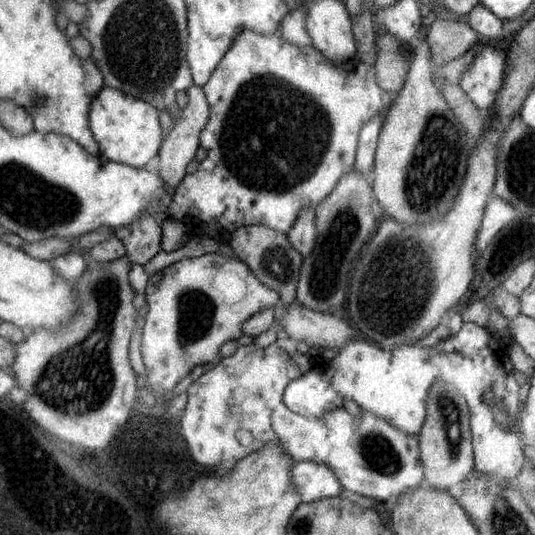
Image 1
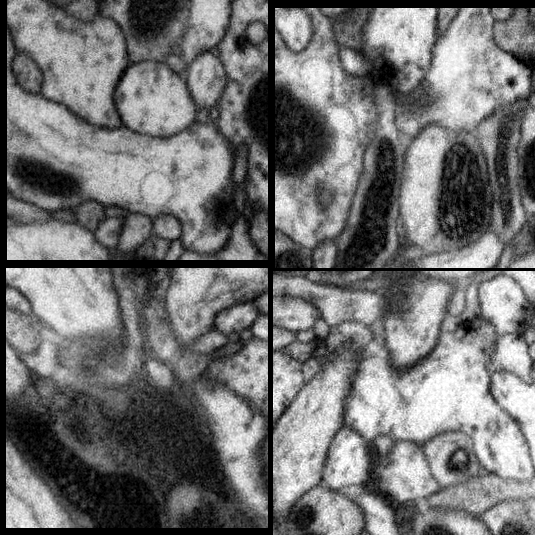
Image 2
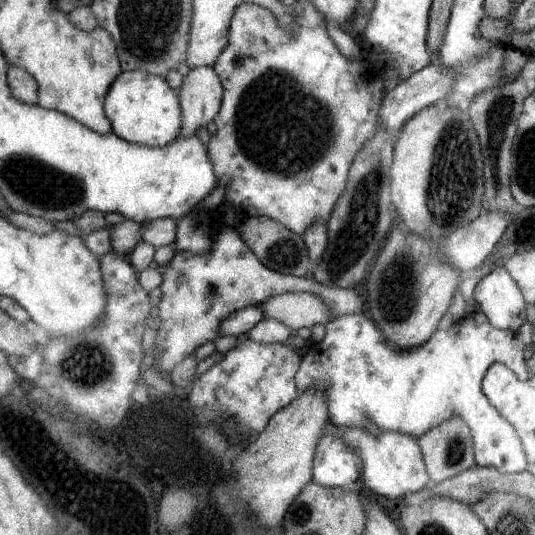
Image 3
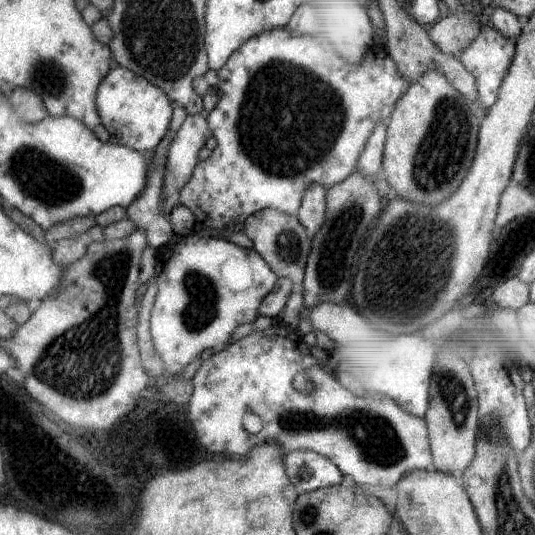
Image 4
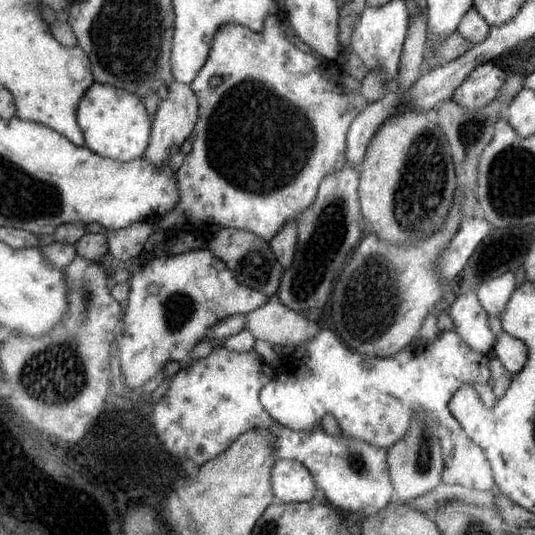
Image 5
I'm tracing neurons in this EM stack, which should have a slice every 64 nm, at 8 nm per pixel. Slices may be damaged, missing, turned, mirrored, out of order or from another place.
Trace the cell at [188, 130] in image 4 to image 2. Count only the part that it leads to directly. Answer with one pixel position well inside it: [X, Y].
[206, 76]

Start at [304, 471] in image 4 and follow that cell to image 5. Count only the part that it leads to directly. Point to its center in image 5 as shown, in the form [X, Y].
[292, 483]

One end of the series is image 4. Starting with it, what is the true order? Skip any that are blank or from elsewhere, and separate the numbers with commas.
4, 1, 5, 3, 2

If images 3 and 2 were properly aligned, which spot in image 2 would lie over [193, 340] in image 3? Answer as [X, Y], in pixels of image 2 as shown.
[198, 333]

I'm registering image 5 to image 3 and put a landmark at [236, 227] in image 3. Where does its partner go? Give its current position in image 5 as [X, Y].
[207, 241]

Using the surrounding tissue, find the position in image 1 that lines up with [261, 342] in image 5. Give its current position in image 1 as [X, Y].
[285, 341]

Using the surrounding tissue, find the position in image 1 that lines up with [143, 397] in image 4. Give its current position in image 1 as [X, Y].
[137, 414]

